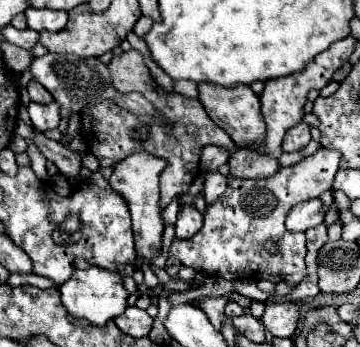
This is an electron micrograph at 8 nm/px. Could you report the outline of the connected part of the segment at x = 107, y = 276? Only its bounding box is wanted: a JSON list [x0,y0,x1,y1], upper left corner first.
[61,267,127,325]

